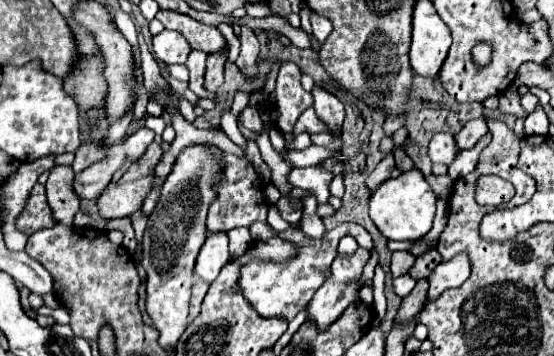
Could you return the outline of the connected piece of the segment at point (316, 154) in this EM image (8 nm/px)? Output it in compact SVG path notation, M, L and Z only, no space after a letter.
M278 130L272 132L272 146L284 158L284 162L290 164L290 166L312 166L312 164L320 164L322 160L330 158L332 152L334 152L330 148L318 148L318 146L312 146L312 148L306 148L306 150L286 148L286 144L282 140L282 134Z

